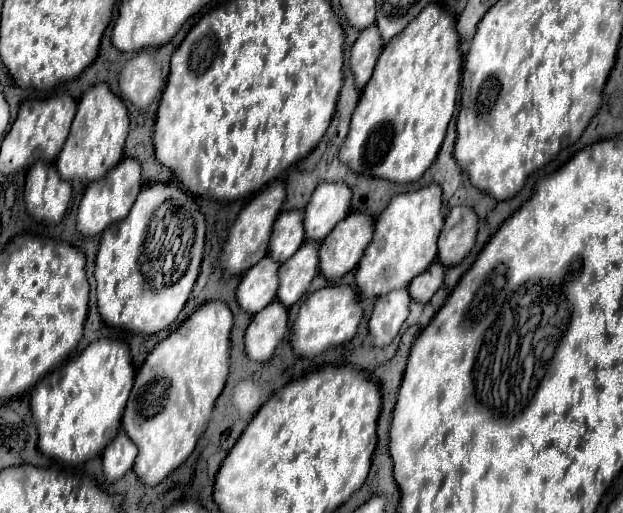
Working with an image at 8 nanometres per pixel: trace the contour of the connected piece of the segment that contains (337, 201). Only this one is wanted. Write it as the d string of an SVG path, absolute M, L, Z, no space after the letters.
M323 182L315 188L305 208L305 238L321 242L349 214L351 190L345 184Z

